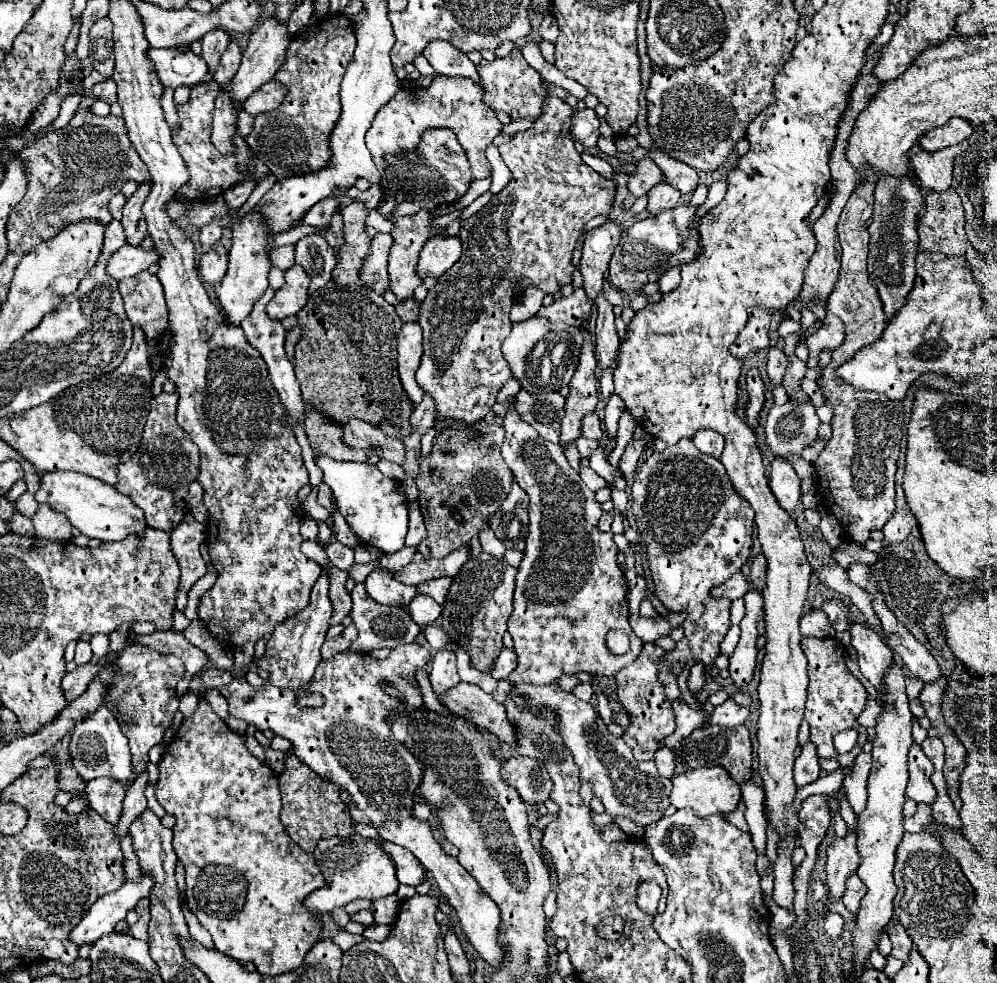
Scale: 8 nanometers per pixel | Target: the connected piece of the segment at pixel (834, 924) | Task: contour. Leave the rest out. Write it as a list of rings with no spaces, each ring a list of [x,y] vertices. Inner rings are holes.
[[[828,913],[828,915],[826,915],[824,927],[826,927],[826,933],[828,933],[832,939],[838,939],[838,937],[842,935],[842,925],[844,925],[844,919],[842,919],[840,915],[836,915],[836,913]]]

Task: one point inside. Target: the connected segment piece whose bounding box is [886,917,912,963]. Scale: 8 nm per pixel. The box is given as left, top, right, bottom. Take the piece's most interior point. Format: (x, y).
(901, 944)

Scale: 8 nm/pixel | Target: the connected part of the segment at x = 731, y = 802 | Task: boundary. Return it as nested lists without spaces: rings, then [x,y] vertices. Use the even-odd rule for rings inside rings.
[[[720,765],[690,769],[682,775],[676,775],[672,779],[672,783],[674,783],[674,789],[670,793],[670,803],[676,809],[690,807],[698,817],[708,817],[708,815],[716,815],[716,813],[730,813],[730,811],[736,809],[736,805],[742,799],[740,785]]]

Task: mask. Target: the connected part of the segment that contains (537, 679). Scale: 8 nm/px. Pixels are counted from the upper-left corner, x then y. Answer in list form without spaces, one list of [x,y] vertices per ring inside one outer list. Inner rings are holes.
[[[514,401],[510,403],[508,415],[504,419],[506,437],[502,443],[502,457],[512,469],[516,483],[528,495],[530,511],[530,533],[526,537],[524,559],[518,567],[516,589],[514,589],[514,611],[508,619],[508,633],[514,639],[514,651],[518,655],[518,667],[510,673],[512,683],[534,683],[548,685],[560,679],[562,675],[574,675],[580,671],[612,677],[624,665],[632,663],[640,651],[642,641],[634,635],[628,625],[628,583],[616,561],[616,545],[612,533],[602,533],[596,523],[602,515],[602,507],[596,501],[594,493],[582,483],[578,473],[570,467],[564,451],[556,443],[540,439],[540,435],[520,419],[514,411]],[[610,629],[620,629],[630,637],[630,651],[624,655],[612,655],[604,643],[604,637]]]

